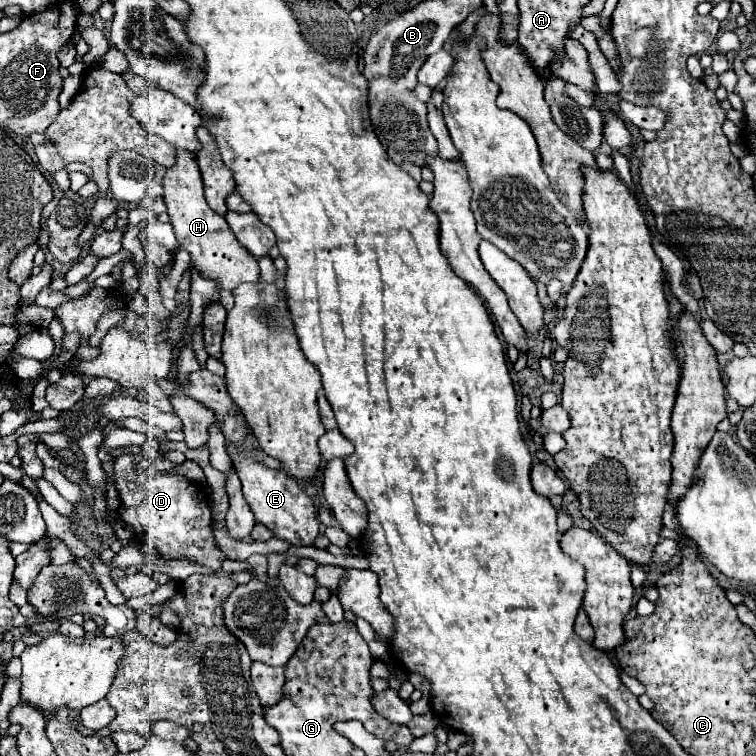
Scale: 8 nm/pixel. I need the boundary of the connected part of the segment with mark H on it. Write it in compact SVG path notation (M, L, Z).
M177 149L175 165L169 167L163 177L163 191L167 213L181 247L189 251L195 269L199 269L205 277L211 277L219 283L221 305L225 309L231 309L233 305L231 289L237 287L241 281L259 281L259 267L257 261L249 255L249 251L237 243L225 217L221 217L207 205L199 165L195 157L185 149Z

